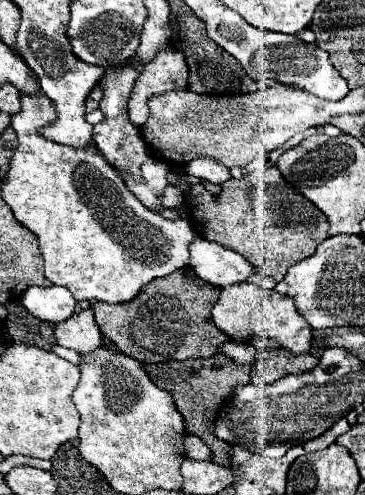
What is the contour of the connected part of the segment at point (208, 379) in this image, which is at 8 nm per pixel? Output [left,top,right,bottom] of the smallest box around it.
[142,354,254,464]

